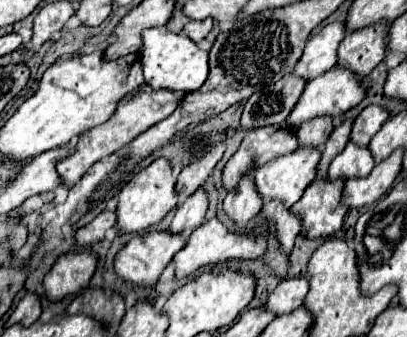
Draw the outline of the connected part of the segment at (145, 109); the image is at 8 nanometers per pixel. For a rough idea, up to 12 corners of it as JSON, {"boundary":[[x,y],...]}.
{"boundary":[[148,85],[126,95],[106,123],[78,137],[56,165],[72,187],[96,161],[128,145],[178,107]]}

